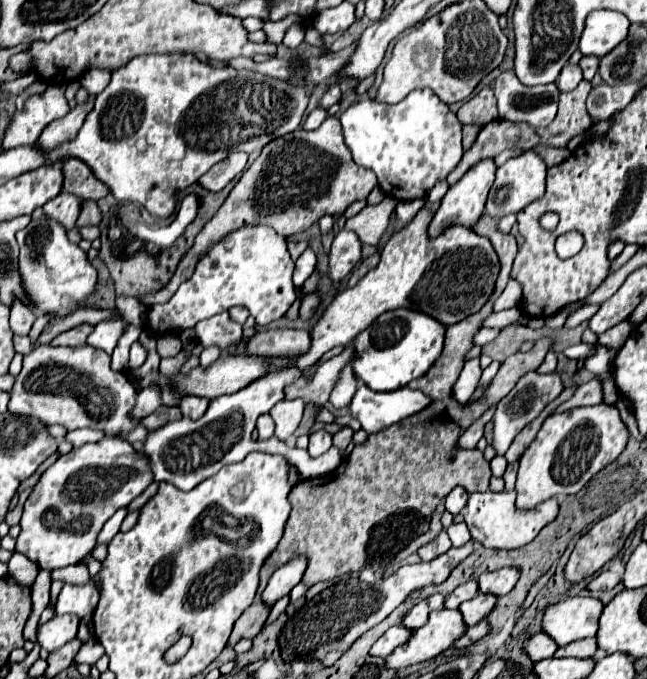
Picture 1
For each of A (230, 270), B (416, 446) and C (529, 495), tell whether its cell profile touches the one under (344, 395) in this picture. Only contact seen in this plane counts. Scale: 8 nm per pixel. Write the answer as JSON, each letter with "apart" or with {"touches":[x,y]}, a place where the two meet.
{"A":"apart","B":"apart","C":"apart"}

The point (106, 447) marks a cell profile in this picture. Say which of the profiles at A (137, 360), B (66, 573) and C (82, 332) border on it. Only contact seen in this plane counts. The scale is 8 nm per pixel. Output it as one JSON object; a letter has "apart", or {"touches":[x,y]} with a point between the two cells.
{"A":"apart","B":{"touches":[67,566]},"C":"apart"}

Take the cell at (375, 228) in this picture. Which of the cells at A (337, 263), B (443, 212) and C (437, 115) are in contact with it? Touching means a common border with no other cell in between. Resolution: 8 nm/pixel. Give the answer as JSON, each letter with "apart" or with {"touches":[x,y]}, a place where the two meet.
{"A":{"touches":[354,232]},"B":"apart","C":{"touches":[392,197]}}

